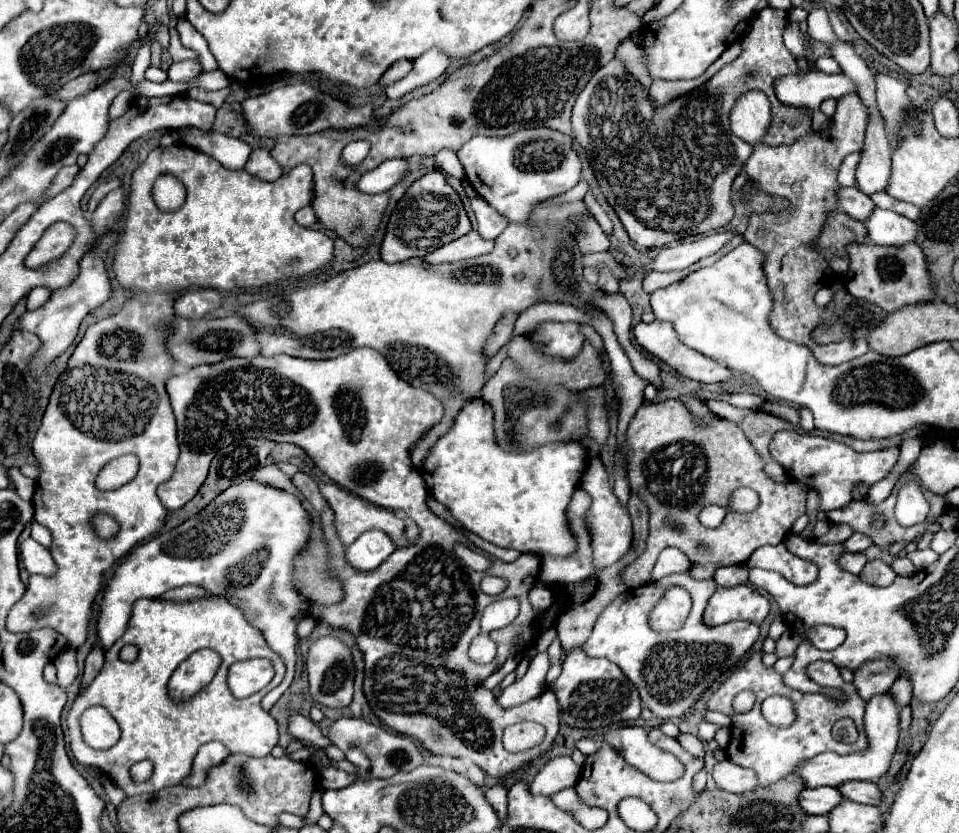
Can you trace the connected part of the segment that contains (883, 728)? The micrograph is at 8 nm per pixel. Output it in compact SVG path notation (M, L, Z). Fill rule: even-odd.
M890 692L876 694L868 704L866 704L866 714L864 714L864 728L868 734L868 750L858 752L858 754L848 754L848 756L836 756L836 754L818 754L810 760L802 760L798 764L796 774L804 780L806 788L818 788L818 786L840 786L842 782L848 780L870 780L874 782L882 774L886 774L892 754L896 750L898 742L898 732L900 732L900 706L896 704L894 696Z

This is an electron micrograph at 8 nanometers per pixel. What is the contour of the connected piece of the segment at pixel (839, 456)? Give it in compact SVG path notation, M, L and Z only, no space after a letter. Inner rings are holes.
M780 430L774 434L770 442L770 456L784 466L788 476L792 476L794 482L808 486L818 492L820 496L820 508L824 512L844 508L848 506L854 498L852 492L858 484L874 486L882 478L886 478L892 468L898 462L900 448L886 448L886 450L876 450L876 452L856 452L850 446L828 440L822 436L814 434L800 434L796 430Z

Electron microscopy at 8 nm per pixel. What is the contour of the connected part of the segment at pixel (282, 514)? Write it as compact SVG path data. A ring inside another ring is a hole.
M242 480L238 484L232 484L226 492L222 492L218 498L214 498L200 514L186 520L184 524L180 524L174 530L158 534L154 540L150 540L146 544L140 544L136 550L132 550L132 554L128 554L126 558L120 560L114 574L106 582L104 596L100 602L100 612L96 618L96 632L98 632L96 646L102 650L108 650L124 634L128 620L130 620L132 604L138 598L158 598L158 596L162 596L162 592L166 592L174 586L202 584L208 590L208 594L224 596L232 604L242 608L246 620L264 634L266 644L276 654L280 654L280 658L284 660L286 676L284 676L282 684L276 686L274 690L270 690L262 698L262 708L270 710L278 702L278 698L290 688L292 678L294 678L296 642L298 642L296 624L306 616L308 600L294 590L294 586L290 582L290 574L292 574L292 558L306 546L308 534L310 534L310 516L302 508L302 504L296 496L286 494L276 488L270 488L270 486L264 486L254 480Z

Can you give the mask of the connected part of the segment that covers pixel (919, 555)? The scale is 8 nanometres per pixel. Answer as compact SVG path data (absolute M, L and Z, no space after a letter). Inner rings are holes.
M928 548L928 550L914 550L914 552L908 554L908 558L910 558L912 564L916 566L916 570L922 570L922 568L934 564L934 562L938 560L938 554Z

